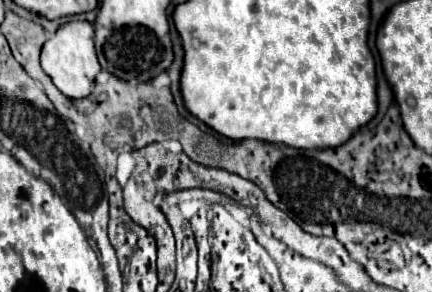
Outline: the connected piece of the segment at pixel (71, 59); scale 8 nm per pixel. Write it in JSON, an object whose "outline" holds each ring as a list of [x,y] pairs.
{"outline":[[[80,20],[62,24],[58,32],[44,44],[40,64],[62,94],[74,100],[86,98],[92,92],[96,74],[102,70],[94,50],[94,26],[90,22],[80,22]]]}

